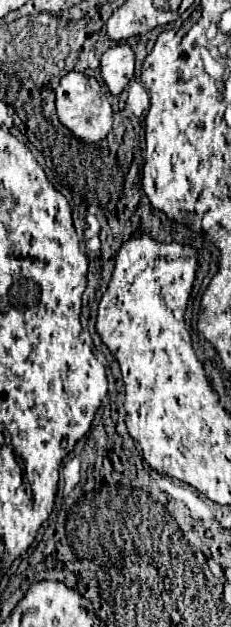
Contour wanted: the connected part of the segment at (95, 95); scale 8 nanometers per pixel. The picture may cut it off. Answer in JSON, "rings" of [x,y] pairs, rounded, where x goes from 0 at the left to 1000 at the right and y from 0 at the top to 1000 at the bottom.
{"rings":[[[307,113],[307,116],[290,116],[264,126],[264,136],[238,145],[238,152],[247,152],[247,183],[255,183],[255,193],[299,209],[316,209],[316,215],[333,215],[342,222],[411,228],[411,225],[446,222],[481,209],[489,177],[481,177],[472,158],[446,148],[437,136],[403,123],[377,123],[359,116]]]}

